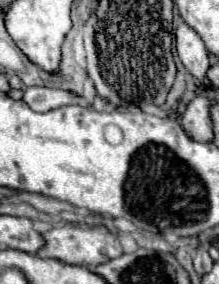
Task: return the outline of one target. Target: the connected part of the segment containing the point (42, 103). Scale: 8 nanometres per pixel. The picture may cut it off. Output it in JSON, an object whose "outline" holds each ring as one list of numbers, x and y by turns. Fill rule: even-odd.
{"outline":[[28,87,24,91,22,97,24,103,28,103,28,107,32,111,50,111,50,109,58,109,64,105,72,105,72,103,80,103,86,105,86,101,74,93,68,91,60,91,60,89,50,89,50,87]]}

